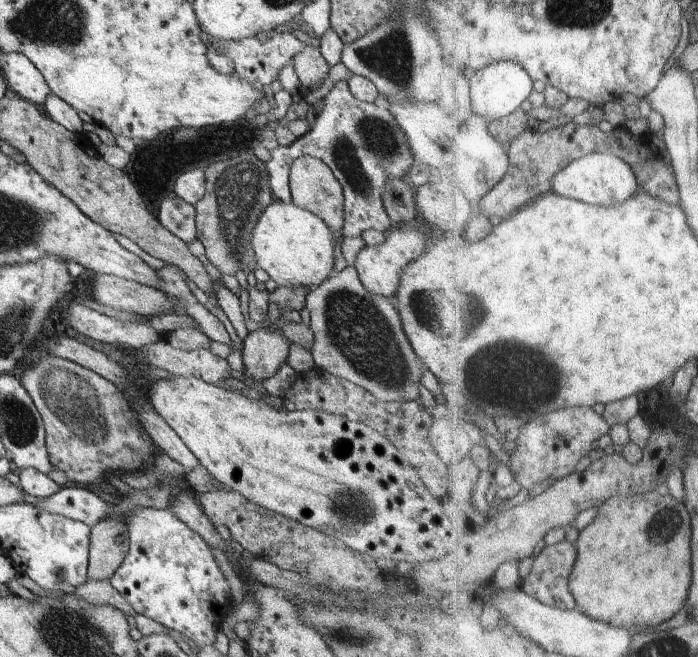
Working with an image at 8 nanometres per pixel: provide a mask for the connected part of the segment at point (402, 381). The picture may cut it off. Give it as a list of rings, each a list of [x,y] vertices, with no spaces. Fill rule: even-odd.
[[[347,266],[340,271],[335,271],[320,286],[309,292],[306,296],[305,307],[310,312],[310,330],[314,334],[311,354],[316,362],[316,368],[336,377],[350,380],[358,387],[368,390],[374,398],[385,403],[419,399],[420,378],[424,364],[414,352],[414,348],[402,328],[397,307],[393,301],[387,298],[370,294],[361,283],[354,267]]]

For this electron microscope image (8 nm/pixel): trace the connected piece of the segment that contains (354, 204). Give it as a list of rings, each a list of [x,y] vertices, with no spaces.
[[[346,81],[337,82],[325,96],[322,102],[322,110],[314,113],[314,124],[310,130],[301,137],[298,137],[291,145],[283,147],[278,145],[271,150],[272,159],[265,165],[267,166],[270,188],[274,198],[280,199],[286,204],[292,203],[291,192],[289,188],[289,174],[292,164],[300,156],[311,156],[319,158],[326,163],[334,173],[334,176],[340,181],[344,192],[344,224],[342,229],[343,237],[356,238],[363,236],[367,230],[377,230],[386,233],[394,224],[391,222],[386,208],[384,208],[384,188],[387,187],[388,180],[398,178],[407,182],[407,176],[412,170],[412,153],[407,143],[407,138],[402,131],[399,123],[394,116],[385,107],[378,108],[374,103],[363,103],[352,96],[348,83]]]

